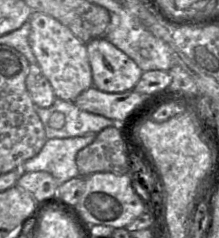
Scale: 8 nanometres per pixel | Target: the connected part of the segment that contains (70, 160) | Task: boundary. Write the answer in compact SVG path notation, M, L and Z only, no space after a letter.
M89 132L84 136L65 139L47 139L42 150L35 157L27 160L21 171L48 172L59 185L72 178L79 177L76 165L77 153L91 144L97 133Z

